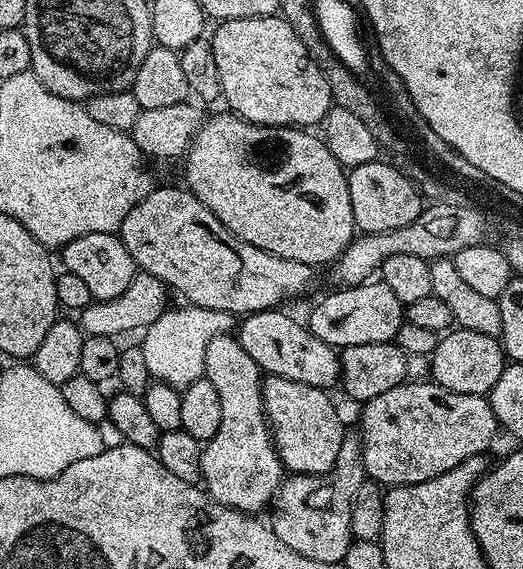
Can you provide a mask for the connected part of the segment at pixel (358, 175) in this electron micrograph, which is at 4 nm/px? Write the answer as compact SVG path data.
M375 161L349 168L348 193L352 193L352 217L359 232L371 235L388 229L400 229L408 221L416 221L424 206L423 192L405 170L397 171L390 163Z

